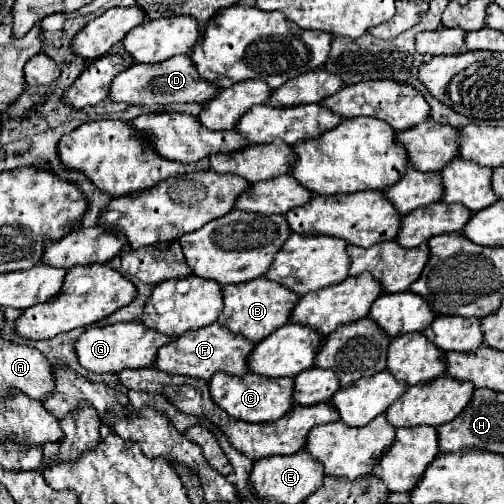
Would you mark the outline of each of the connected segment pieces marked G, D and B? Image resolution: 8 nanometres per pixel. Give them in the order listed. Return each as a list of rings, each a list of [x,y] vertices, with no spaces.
[[[135,320],[111,326],[93,326],[81,334],[81,338],[75,344],[75,350],[81,366],[85,366],[91,372],[103,374],[103,372],[121,372],[125,368],[153,366],[153,362],[157,360],[157,350],[167,342],[169,336],[147,328],[141,320]]]
[[[173,56],[165,62],[157,64],[133,64],[115,76],[111,84],[111,98],[115,102],[135,104],[135,106],[151,106],[151,104],[171,104],[171,102],[199,102],[207,104],[217,94],[217,86],[197,76],[197,68],[193,66],[189,56]]]
[[[255,278],[251,282],[223,286],[223,300],[225,306],[219,314],[219,324],[229,328],[235,334],[243,334],[251,342],[261,342],[269,334],[273,334],[277,328],[285,326],[289,322],[291,310],[295,308],[299,296],[289,290],[287,286],[281,286],[277,282],[269,282],[267,278]]]

